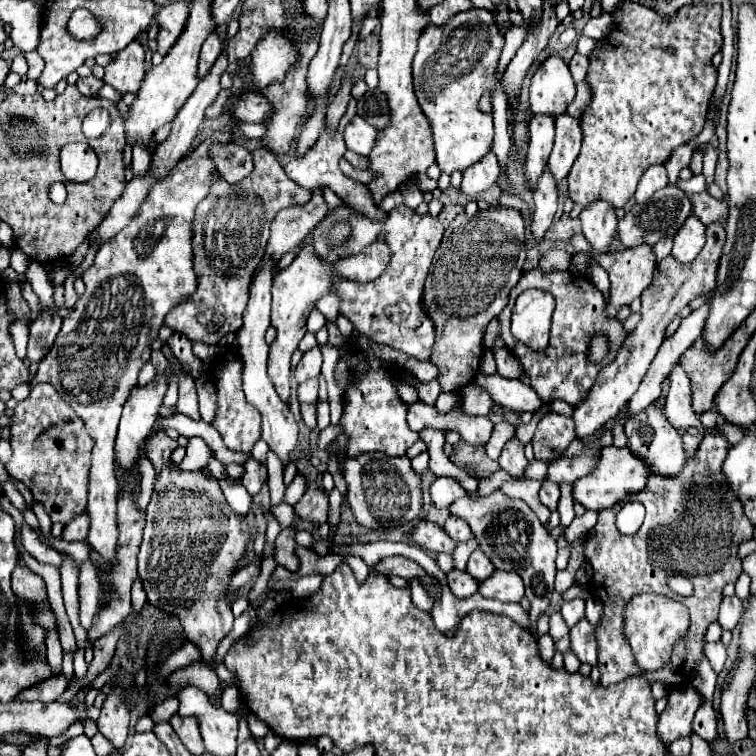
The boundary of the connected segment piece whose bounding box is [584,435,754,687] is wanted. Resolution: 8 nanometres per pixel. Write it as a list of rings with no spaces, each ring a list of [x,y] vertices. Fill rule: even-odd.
[[[706,435],[692,459],[686,461],[680,477],[656,477],[650,475],[642,491],[634,493],[630,499],[640,501],[646,507],[646,519],[638,533],[622,535],[616,529],[616,515],[624,501],[616,503],[612,509],[598,513],[596,527],[586,539],[586,559],[594,573],[590,579],[592,597],[600,599],[604,605],[604,619],[596,627],[598,637],[598,669],[600,685],[610,687],[612,683],[624,681],[626,677],[646,675],[634,663],[628,641],[622,633],[622,611],[630,597],[642,591],[662,593],[674,597],[666,587],[666,577],[676,571],[686,575],[694,583],[692,597],[678,597],[690,609],[692,625],[688,637],[676,645],[672,663],[656,673],[650,673],[650,683],[680,685],[692,681],[692,671],[706,657],[704,655],[704,635],[708,625],[718,619],[718,607],[722,601],[722,589],[726,583],[734,583],[742,573],[742,563],[738,557],[740,541],[752,537],[754,525],[744,515],[742,503],[728,497],[728,485],[724,485],[724,475],[720,473],[724,457],[730,445],[722,435]]]

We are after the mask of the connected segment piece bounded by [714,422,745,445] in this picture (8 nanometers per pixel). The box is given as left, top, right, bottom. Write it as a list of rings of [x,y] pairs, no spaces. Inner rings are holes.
[[[725,422],[718,423],[714,429],[714,432],[723,434],[723,436],[729,441],[731,445],[737,444],[745,436],[745,432],[740,428]]]

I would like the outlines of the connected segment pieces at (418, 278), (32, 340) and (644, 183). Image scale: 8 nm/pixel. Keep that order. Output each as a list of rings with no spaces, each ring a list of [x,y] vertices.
[[[406,205],[390,211],[386,223],[376,223],[358,215],[358,245],[370,245],[374,235],[386,233],[386,243],[392,249],[392,261],[382,277],[372,283],[336,281],[334,293],[342,299],[340,313],[346,315],[354,329],[374,343],[390,345],[416,359],[428,359],[434,343],[434,325],[422,309],[422,287],[428,275],[432,257],[442,241],[444,225],[432,215],[418,215]]]
[[[46,315],[40,319],[34,319],[30,323],[30,333],[28,333],[28,347],[26,347],[26,357],[32,363],[40,363],[52,349],[56,335],[60,331],[62,319],[58,315]]]
[[[652,165],[640,177],[640,183],[638,183],[634,197],[636,197],[636,201],[646,201],[648,197],[652,197],[652,193],[656,189],[662,189],[666,185],[668,185],[668,173],[666,173],[664,165]]]

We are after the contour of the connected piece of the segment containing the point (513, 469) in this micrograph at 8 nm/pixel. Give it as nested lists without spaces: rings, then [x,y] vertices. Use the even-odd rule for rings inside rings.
[[[516,435],[504,445],[498,463],[510,475],[522,475],[524,467],[528,465],[528,459],[524,457],[524,445],[520,443],[520,439]]]

